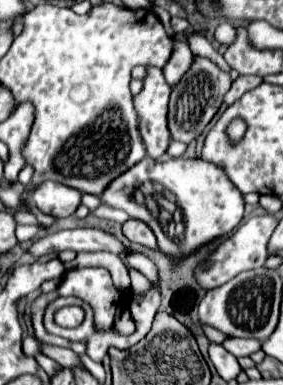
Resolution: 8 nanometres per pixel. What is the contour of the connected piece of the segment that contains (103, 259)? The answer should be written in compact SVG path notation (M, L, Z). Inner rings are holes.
M81 252L81 254L75 256L75 260L65 262L63 266L65 266L65 270L85 268L85 266L103 266L113 276L113 282L115 282L119 292L123 292L131 284L123 258L119 258L115 254L109 254L109 252Z

